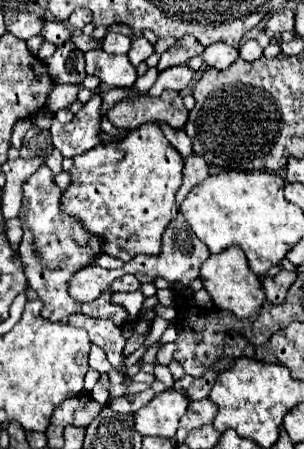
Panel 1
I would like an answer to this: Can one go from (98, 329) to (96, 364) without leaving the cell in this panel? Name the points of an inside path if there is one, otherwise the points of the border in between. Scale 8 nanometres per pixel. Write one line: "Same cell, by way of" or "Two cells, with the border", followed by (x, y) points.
Two cells, with the border (91, 345), (100, 346), (100, 348), (104, 350), (108, 362), (112, 364), (113, 368)

